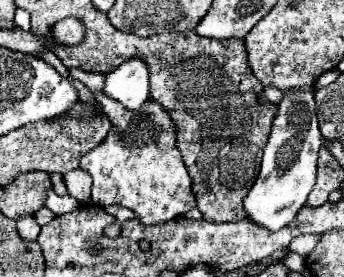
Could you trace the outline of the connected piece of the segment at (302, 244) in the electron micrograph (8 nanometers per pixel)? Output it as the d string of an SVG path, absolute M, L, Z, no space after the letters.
M300 235L300 237L292 239L288 249L302 255L302 257L308 257L312 253L312 247L316 247L318 241L320 241L320 235Z

